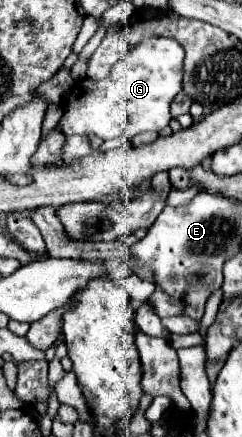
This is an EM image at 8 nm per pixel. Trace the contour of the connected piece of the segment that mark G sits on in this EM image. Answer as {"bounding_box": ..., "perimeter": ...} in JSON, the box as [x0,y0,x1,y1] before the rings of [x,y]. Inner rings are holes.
{"bounding_box":[58,37,184,145],"perimeter":[[[152,37],[144,39],[136,49],[112,65],[110,75],[100,81],[82,79],[78,81],[78,87],[64,99],[64,115],[58,123],[58,129],[64,131],[64,135],[98,135],[102,141],[122,139],[122,145],[132,144],[132,139],[138,133],[155,132],[160,136],[160,129],[164,129],[170,123],[170,103],[172,99],[182,91],[182,59],[184,49],[180,43],[168,37]]]}

